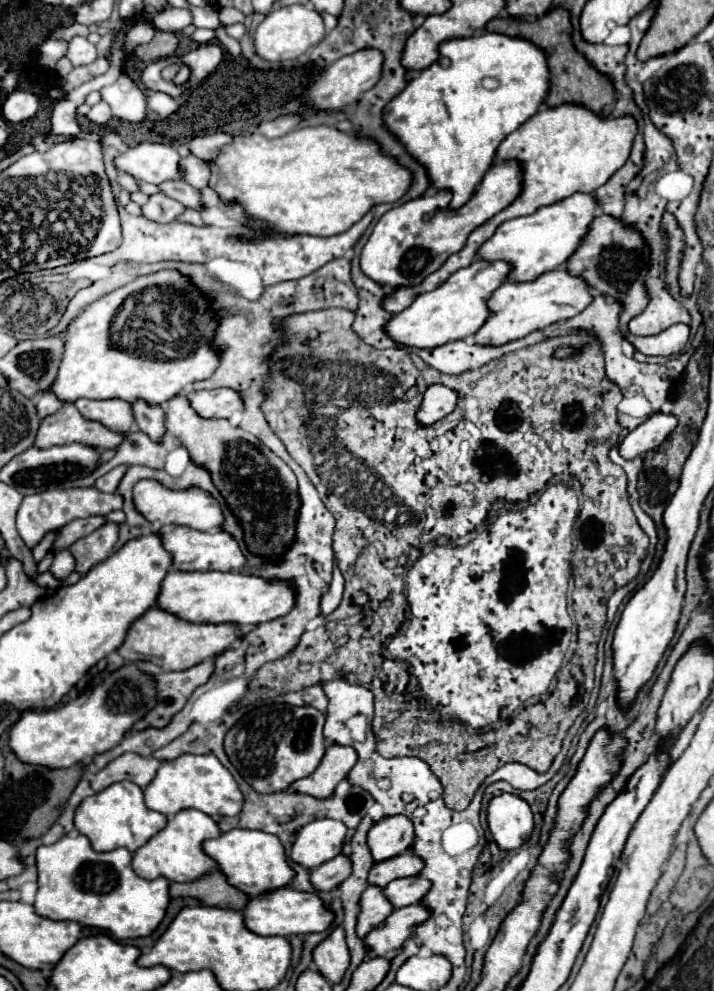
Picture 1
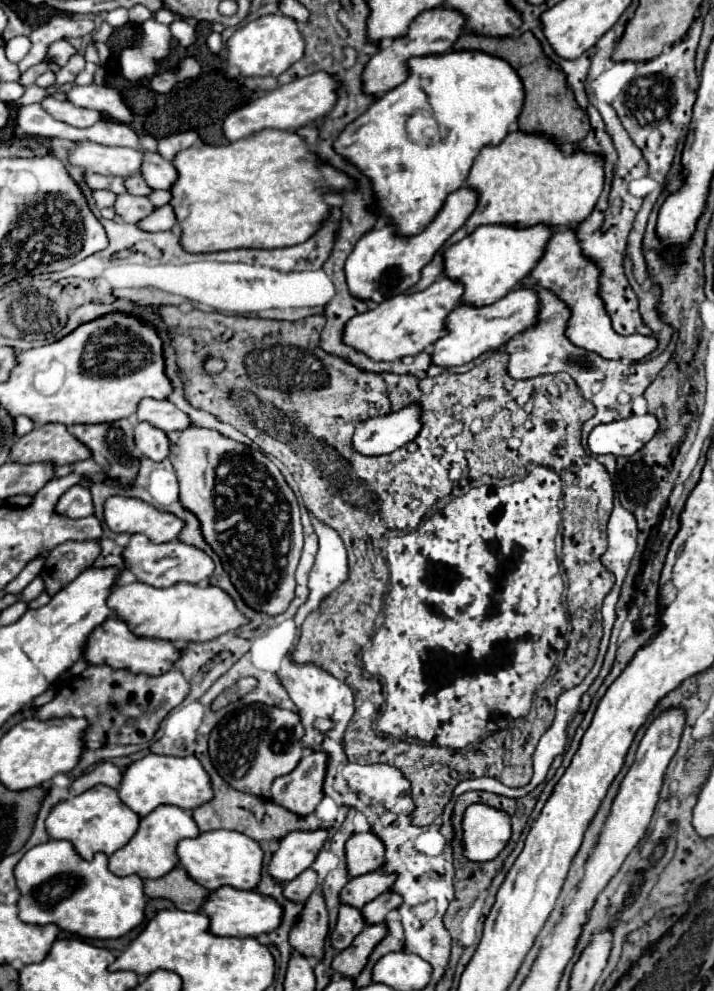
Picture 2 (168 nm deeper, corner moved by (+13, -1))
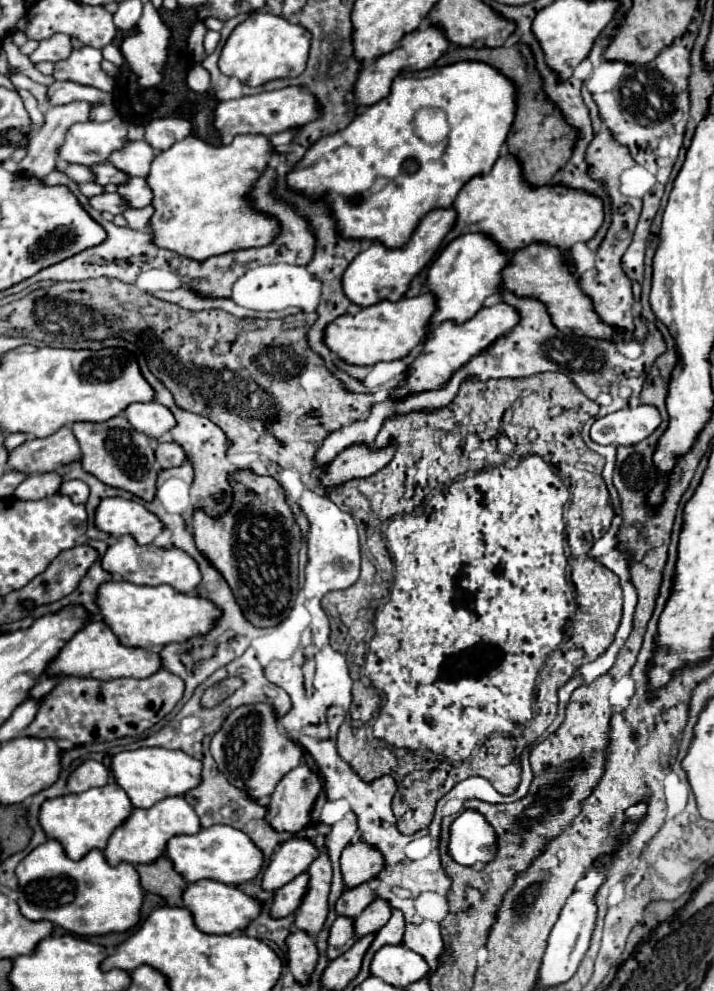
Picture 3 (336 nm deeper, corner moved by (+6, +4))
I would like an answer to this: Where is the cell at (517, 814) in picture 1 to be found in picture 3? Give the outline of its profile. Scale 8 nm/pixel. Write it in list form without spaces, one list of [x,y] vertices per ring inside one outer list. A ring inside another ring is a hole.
[[[466,809],[450,825],[448,853],[450,857],[466,867],[486,863],[494,857],[496,835],[492,825],[478,813]]]

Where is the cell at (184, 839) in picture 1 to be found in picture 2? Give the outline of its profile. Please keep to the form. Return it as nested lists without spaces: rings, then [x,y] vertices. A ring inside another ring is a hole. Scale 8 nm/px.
[[[159,806],[151,814],[141,818],[137,834],[117,852],[109,856],[109,870],[117,876],[131,876],[137,874],[143,880],[163,876],[163,872],[171,872],[171,868],[177,866],[177,844],[185,838],[197,838],[199,828],[193,820],[193,816],[177,806]]]

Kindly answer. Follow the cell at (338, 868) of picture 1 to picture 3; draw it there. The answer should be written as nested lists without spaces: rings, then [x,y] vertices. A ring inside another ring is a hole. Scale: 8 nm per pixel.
[[[302,873],[296,879],[292,879],[288,885],[276,889],[274,901],[270,907],[270,917],[280,919],[280,917],[292,915],[298,909],[302,897],[306,893],[306,887],[308,887],[308,873]]]

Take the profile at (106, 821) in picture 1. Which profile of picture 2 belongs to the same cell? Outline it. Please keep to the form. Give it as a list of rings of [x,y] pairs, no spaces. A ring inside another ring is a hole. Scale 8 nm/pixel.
[[[97,784],[95,788],[83,792],[75,798],[59,802],[47,816],[45,826],[47,826],[47,832],[51,838],[73,842],[75,850],[85,860],[93,860],[93,854],[97,854],[97,852],[113,854],[119,848],[123,848],[131,840],[131,836],[135,836],[135,832],[139,830],[139,820],[141,818],[119,800],[117,790],[113,790],[105,784]]]

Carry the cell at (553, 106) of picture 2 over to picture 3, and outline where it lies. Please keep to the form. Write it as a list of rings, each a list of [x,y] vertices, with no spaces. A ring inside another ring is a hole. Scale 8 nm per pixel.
[[[514,43],[512,47],[496,47],[496,49],[464,49],[464,47],[448,47],[448,51],[436,61],[438,67],[458,63],[458,61],[480,61],[490,63],[490,67],[498,69],[516,85],[516,113],[514,123],[506,139],[508,153],[520,161],[524,179],[532,187],[550,185],[554,175],[566,165],[572,155],[572,145],[576,139],[576,131],[566,125],[560,111],[546,99],[542,91],[542,83],[538,71],[534,67],[534,59],[530,49],[524,43]]]

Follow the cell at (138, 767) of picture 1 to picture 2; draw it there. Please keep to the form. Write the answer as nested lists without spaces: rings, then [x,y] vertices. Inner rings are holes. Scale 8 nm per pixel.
[[[101,762],[91,772],[79,776],[71,784],[69,792],[71,792],[71,796],[79,796],[79,794],[83,794],[85,790],[89,790],[89,788],[93,788],[97,784],[107,784],[111,788],[119,788],[121,780],[123,780],[123,768],[121,766],[117,766],[113,762]]]

